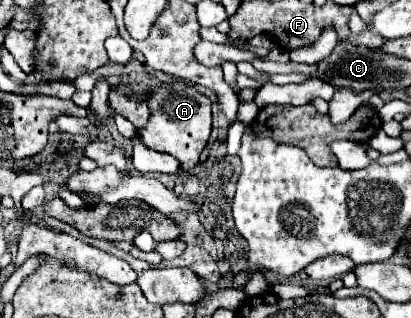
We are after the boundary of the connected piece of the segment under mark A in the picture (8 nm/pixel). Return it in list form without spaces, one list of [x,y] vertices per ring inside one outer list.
[[[177,81],[161,85],[147,97],[147,103],[151,119],[147,127],[139,131],[143,135],[141,143],[153,151],[163,151],[179,159],[183,171],[193,169],[199,163],[199,155],[211,133],[211,101],[195,87]]]

